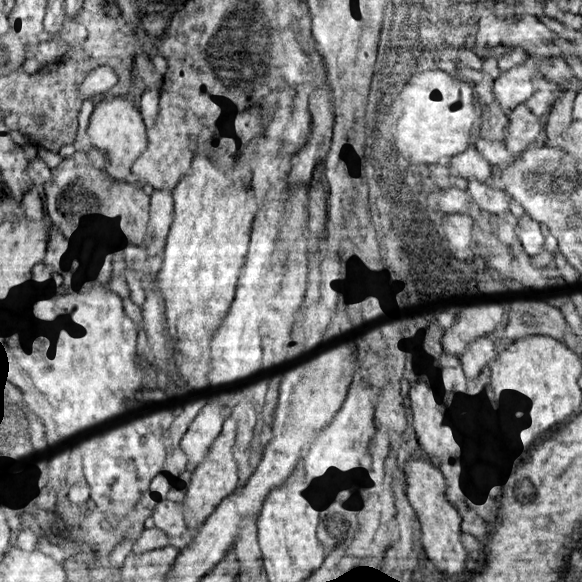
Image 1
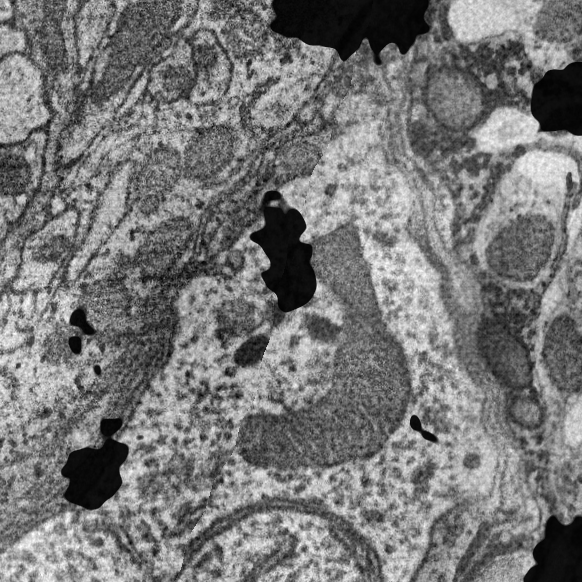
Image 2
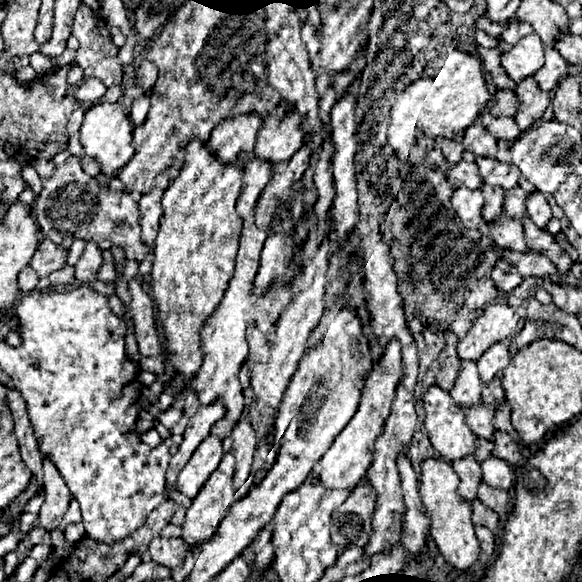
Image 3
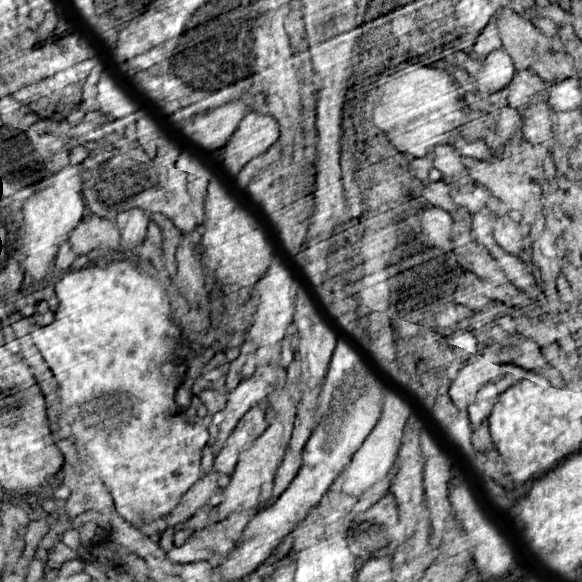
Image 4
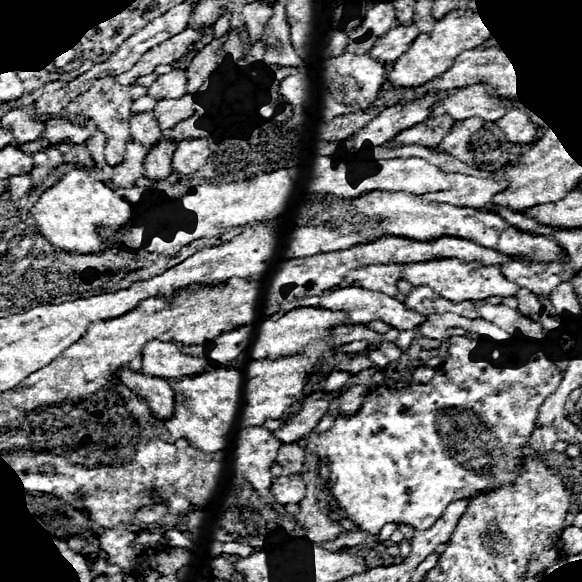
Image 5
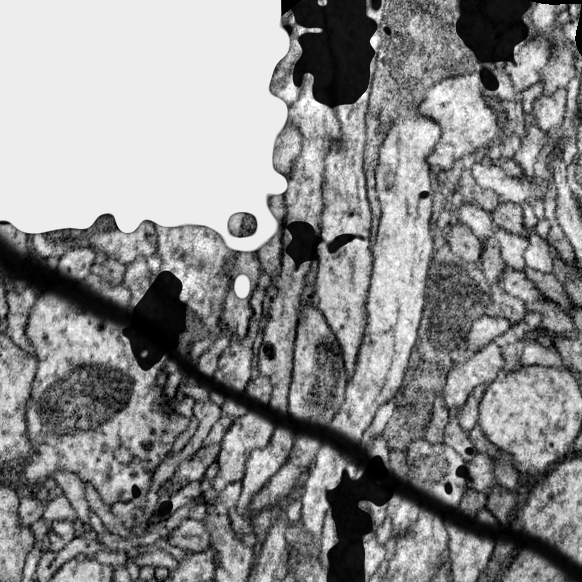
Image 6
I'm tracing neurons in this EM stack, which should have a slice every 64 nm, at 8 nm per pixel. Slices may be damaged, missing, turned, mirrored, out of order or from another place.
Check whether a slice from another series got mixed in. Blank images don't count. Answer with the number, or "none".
2

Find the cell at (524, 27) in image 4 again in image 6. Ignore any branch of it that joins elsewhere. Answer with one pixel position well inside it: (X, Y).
(560, 72)

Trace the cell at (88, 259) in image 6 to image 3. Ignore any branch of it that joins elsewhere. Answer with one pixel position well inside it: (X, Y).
(87, 268)

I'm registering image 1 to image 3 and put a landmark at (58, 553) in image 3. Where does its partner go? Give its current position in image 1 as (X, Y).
(63, 520)

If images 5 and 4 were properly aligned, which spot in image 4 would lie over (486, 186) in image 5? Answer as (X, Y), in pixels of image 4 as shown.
(334, 521)

